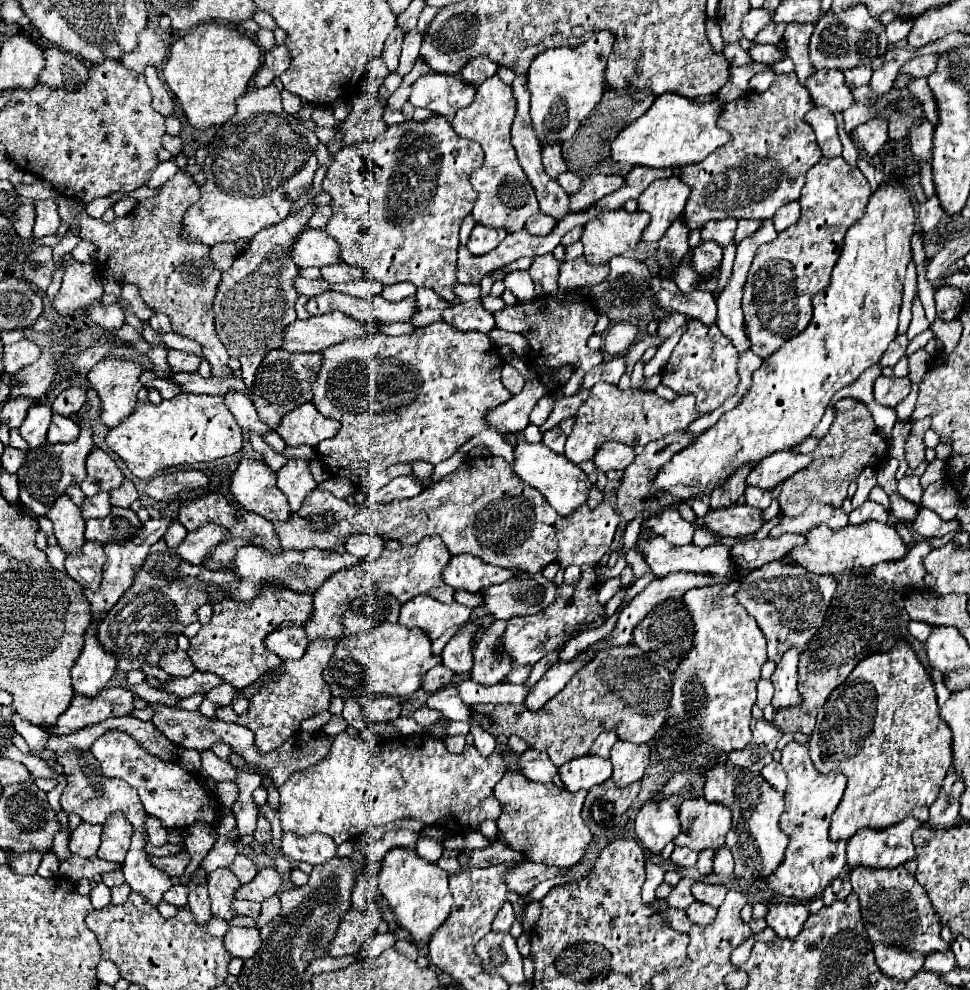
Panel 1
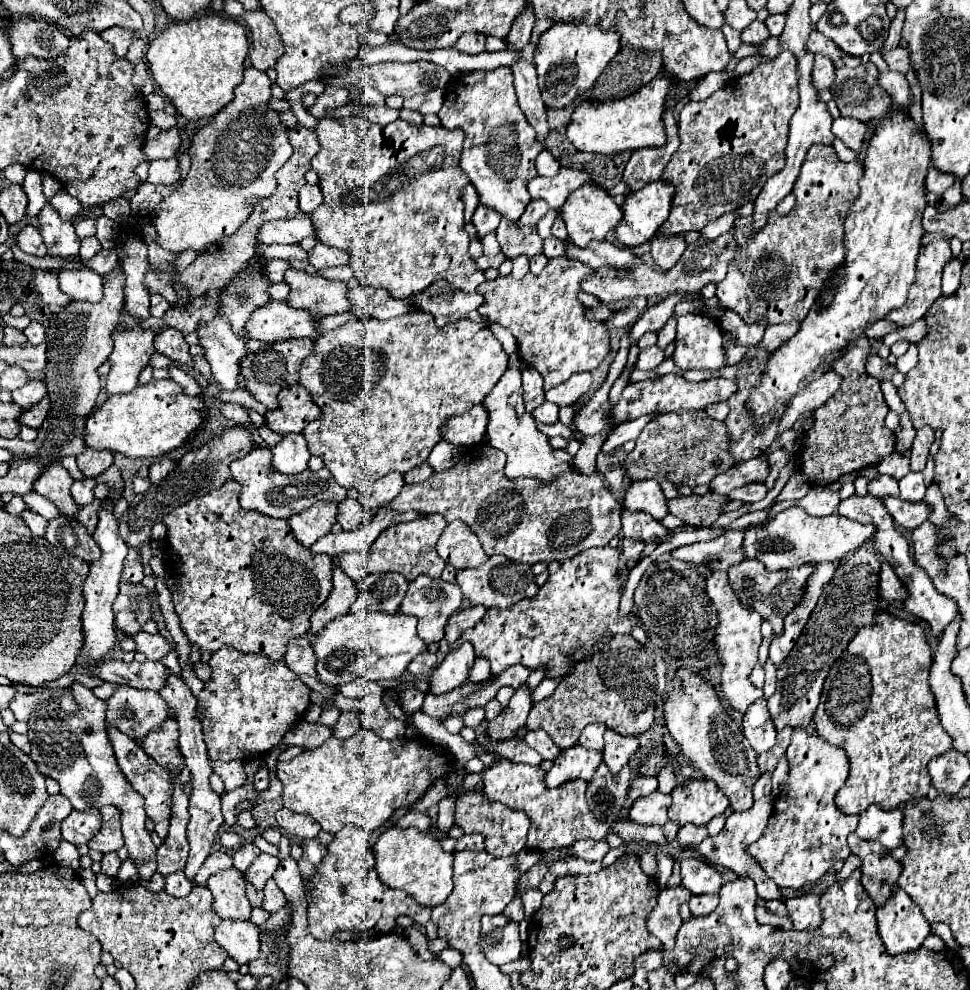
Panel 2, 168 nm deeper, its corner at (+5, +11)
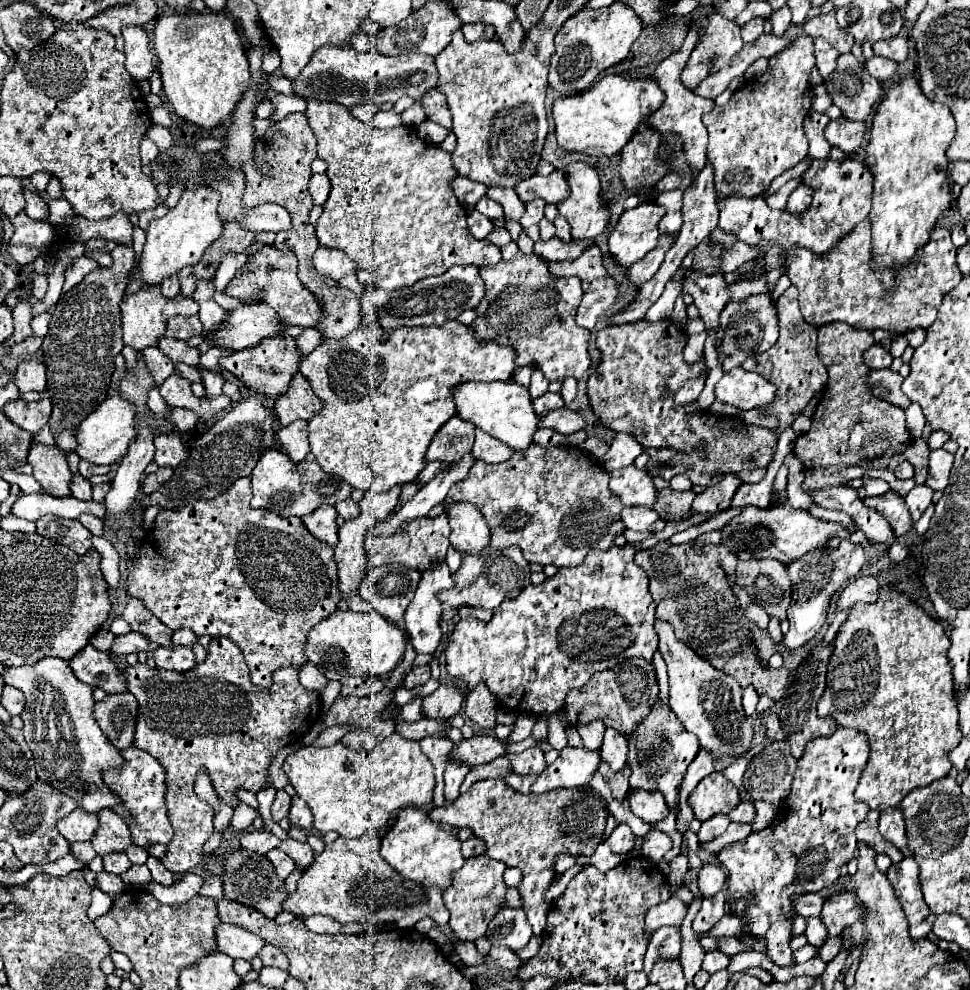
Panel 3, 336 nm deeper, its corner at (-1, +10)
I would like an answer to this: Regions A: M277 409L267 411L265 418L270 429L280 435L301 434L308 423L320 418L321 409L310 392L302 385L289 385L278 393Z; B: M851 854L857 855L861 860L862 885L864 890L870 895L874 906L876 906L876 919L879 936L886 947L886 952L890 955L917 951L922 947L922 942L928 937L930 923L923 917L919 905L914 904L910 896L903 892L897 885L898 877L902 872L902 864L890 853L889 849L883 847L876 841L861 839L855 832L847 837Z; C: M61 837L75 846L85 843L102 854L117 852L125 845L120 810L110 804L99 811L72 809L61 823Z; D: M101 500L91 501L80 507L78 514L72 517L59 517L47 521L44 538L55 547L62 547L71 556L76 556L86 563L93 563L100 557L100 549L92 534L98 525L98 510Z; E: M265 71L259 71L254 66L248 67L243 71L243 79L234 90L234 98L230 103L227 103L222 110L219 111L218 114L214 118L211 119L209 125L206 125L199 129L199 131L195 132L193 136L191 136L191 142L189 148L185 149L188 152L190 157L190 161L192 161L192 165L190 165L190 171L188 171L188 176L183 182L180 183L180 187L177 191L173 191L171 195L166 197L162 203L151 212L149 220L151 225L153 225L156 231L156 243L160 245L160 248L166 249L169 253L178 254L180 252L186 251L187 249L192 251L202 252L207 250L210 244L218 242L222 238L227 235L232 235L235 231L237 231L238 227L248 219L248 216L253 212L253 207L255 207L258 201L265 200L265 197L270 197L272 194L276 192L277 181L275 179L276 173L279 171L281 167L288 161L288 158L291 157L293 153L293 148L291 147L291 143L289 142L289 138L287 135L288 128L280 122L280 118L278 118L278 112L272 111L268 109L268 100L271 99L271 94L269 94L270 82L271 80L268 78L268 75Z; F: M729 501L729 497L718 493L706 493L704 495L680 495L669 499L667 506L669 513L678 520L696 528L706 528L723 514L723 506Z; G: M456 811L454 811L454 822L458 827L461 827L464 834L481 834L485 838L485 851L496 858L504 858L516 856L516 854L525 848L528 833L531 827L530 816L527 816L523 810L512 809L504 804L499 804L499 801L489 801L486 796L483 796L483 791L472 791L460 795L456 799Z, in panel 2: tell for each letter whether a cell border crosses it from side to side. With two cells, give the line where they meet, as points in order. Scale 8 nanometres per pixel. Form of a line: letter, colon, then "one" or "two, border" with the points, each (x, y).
A: one
B: two, border (896, 883), (892, 887), (892, 894), (877, 908)
C: two, border (98, 811), (102, 819), (101, 827), (87, 844)
D: two, border (75, 516), (82, 526), (91, 534)
E: one
F: one
G: one

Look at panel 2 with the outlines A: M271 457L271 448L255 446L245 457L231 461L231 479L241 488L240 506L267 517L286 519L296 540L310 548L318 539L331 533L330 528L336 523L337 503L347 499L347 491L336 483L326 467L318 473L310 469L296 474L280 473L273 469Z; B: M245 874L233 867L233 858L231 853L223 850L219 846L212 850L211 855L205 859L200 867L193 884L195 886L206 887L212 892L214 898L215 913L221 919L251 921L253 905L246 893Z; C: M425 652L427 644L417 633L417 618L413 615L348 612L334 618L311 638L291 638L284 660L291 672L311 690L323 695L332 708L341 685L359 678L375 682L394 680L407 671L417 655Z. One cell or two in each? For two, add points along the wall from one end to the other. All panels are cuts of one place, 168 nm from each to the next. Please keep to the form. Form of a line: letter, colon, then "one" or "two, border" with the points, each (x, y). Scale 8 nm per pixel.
A: two, border (336, 503), (331, 500), (319, 500), (287, 520)
B: two, border (232, 866), (215, 872), (207, 880), (206, 885)
C: two, border (309, 638), (318, 679), (323, 684), (333, 684), (338, 688)

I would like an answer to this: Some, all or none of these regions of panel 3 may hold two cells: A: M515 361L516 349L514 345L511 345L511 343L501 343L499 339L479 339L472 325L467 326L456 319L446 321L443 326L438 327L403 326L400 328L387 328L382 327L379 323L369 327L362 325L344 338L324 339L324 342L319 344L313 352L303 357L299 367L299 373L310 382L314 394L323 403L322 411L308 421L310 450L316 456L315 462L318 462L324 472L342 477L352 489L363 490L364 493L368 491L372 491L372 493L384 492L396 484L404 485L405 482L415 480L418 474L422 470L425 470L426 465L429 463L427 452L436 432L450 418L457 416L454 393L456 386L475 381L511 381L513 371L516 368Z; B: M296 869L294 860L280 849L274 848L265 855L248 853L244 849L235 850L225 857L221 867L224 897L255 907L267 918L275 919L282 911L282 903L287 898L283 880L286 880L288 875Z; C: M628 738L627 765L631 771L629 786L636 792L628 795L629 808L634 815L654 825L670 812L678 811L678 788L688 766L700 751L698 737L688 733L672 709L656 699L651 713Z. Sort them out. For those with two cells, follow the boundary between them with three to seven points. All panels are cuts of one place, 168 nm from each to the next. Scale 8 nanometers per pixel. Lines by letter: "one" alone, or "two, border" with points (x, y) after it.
A: one
B: two, border (265, 855), (274, 874), (282, 880)
C: two, border (636, 789), (659, 792), (670, 811)

